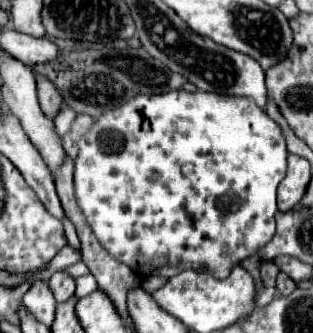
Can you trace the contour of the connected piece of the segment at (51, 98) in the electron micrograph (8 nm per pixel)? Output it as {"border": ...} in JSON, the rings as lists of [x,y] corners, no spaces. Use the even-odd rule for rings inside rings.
{"border":[[[36,73],[36,85],[38,85],[40,107],[46,113],[46,117],[52,119],[56,115],[56,111],[60,109],[60,105],[62,105],[62,97],[60,97],[56,85],[50,79],[46,79],[44,75],[40,75],[40,73]]]}

